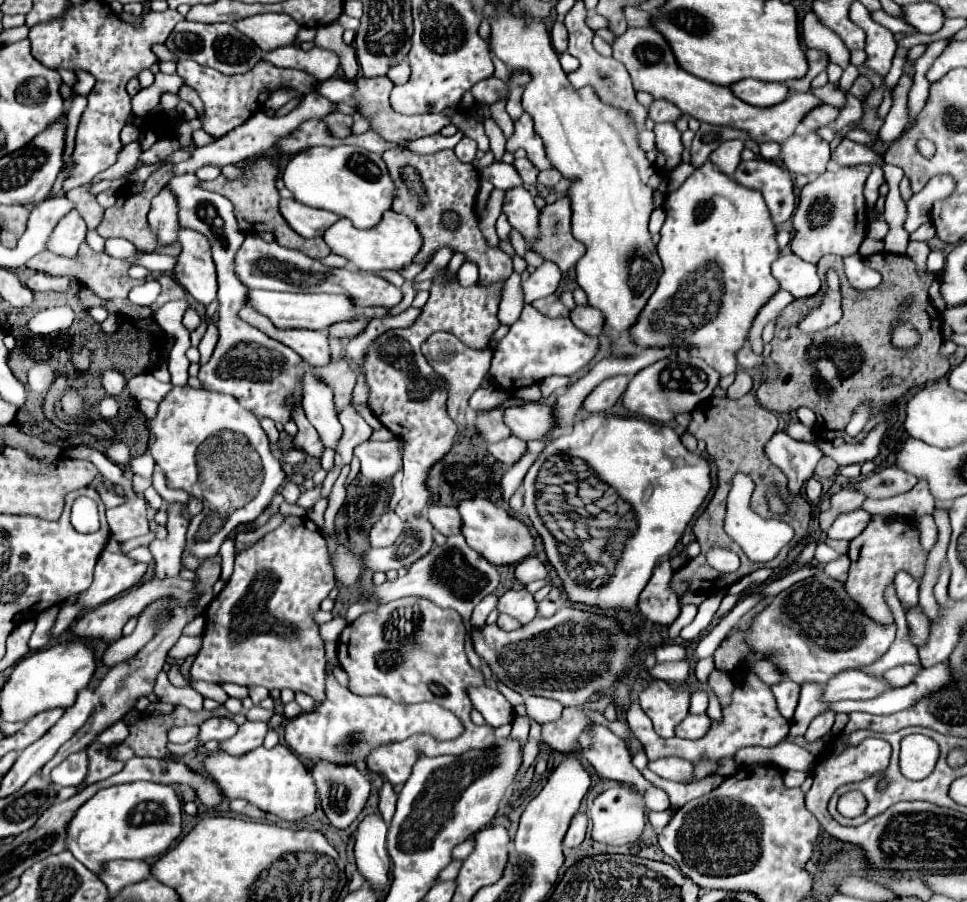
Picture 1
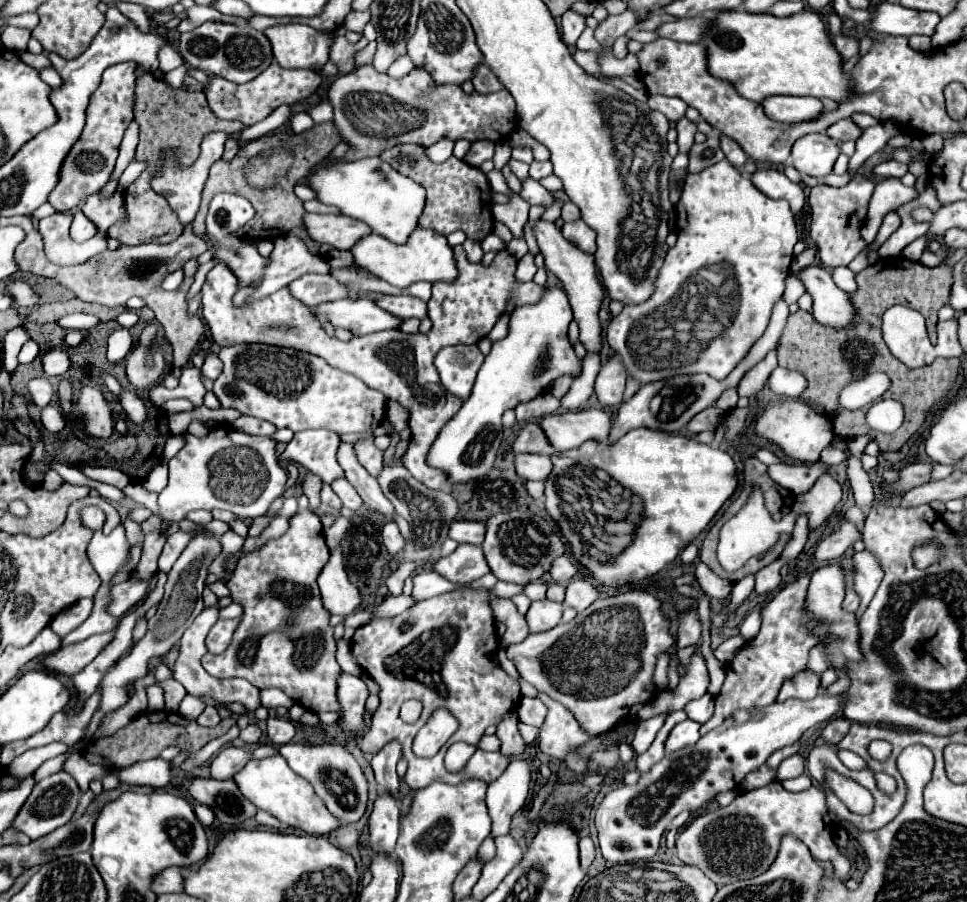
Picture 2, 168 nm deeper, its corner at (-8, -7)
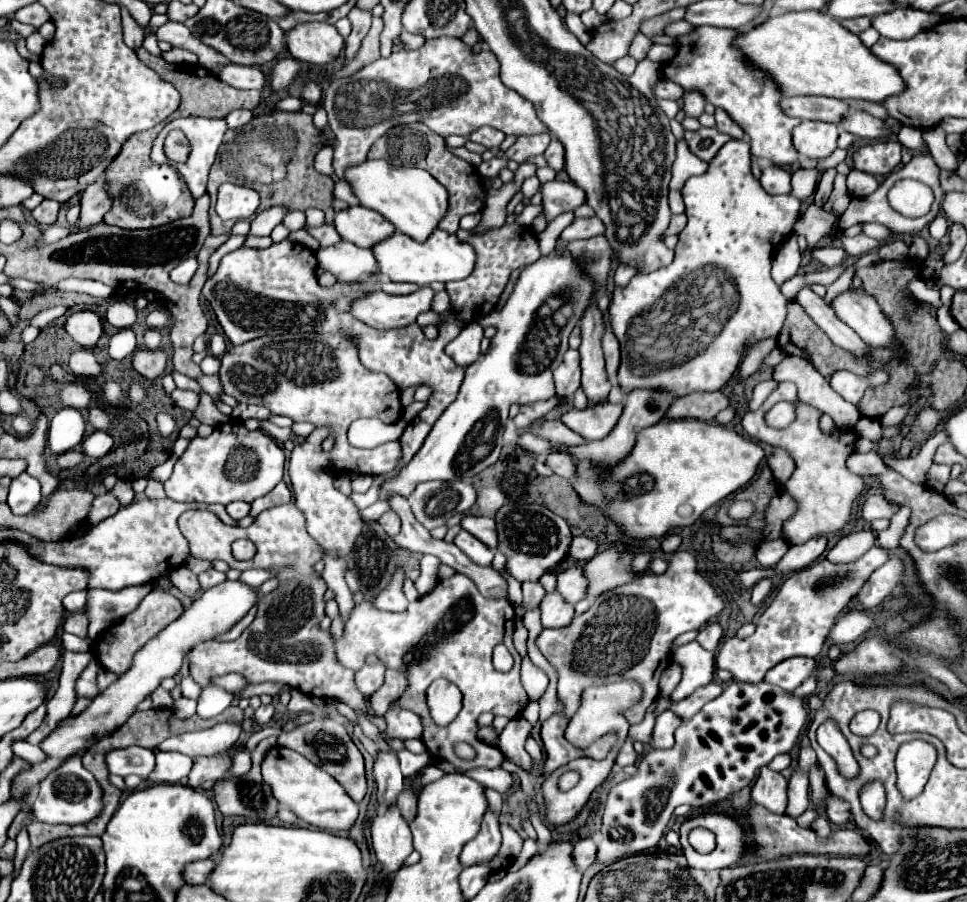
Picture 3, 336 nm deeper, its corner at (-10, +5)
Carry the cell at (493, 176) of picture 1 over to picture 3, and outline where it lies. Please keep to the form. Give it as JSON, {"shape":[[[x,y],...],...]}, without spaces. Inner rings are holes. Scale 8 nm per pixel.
{"shape":[[[555,179],[541,185],[541,191],[543,191],[543,207],[549,221],[565,211],[575,211],[585,203],[583,189],[579,189],[579,185],[575,185],[573,181]]]}

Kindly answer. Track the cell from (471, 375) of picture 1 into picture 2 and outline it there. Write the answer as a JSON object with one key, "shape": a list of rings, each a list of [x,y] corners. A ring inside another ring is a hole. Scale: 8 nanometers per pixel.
{"shape":[[[455,345],[441,349],[435,357],[435,367],[443,387],[461,401],[467,401],[483,359],[485,357],[477,345]]]}

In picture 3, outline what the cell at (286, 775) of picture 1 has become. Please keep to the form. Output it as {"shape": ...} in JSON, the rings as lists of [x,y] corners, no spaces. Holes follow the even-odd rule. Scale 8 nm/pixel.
{"shape":[[[273,747],[265,755],[261,769],[263,769],[263,779],[273,789],[277,801],[283,807],[291,809],[305,823],[325,831],[347,831],[357,821],[359,815],[357,803],[351,797],[347,797],[347,791],[329,773],[319,769],[303,755],[285,747]]]}

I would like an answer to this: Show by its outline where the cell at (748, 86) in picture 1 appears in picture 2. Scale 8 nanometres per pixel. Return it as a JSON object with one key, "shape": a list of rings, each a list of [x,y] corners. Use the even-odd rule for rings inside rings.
{"shape":[[[767,97],[761,107],[773,121],[799,123],[821,115],[823,105],[813,97]]]}

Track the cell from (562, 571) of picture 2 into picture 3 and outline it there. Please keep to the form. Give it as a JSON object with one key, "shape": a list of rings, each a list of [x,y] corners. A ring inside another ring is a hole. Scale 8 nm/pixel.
{"shape":[[[573,537],[571,547],[569,547],[569,557],[575,561],[587,561],[597,553],[597,543],[589,537]]]}

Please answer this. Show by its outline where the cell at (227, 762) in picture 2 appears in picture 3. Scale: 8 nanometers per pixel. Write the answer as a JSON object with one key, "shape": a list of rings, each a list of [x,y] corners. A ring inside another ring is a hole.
{"shape":[[[213,755],[213,757],[199,757],[193,761],[193,769],[187,777],[187,785],[199,787],[203,781],[217,781],[225,775],[231,765],[229,755]]]}

